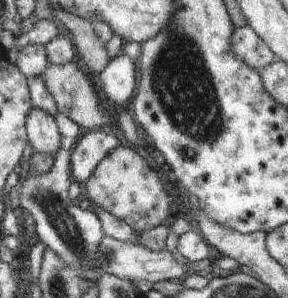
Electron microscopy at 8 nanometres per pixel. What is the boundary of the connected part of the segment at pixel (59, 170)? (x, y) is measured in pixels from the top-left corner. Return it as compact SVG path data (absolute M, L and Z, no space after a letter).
M56 113L54 116L61 134L61 145L54 157L53 165L47 173L28 175L22 180L20 186L20 210L32 216L36 224L36 232L40 241L51 248L71 269L74 269L81 277L89 279L89 270L93 267L91 256L100 246L105 235L100 219L92 210L83 210L80 206L74 206L72 199L68 197L68 188L72 183L71 152L80 136L80 127L64 113Z

